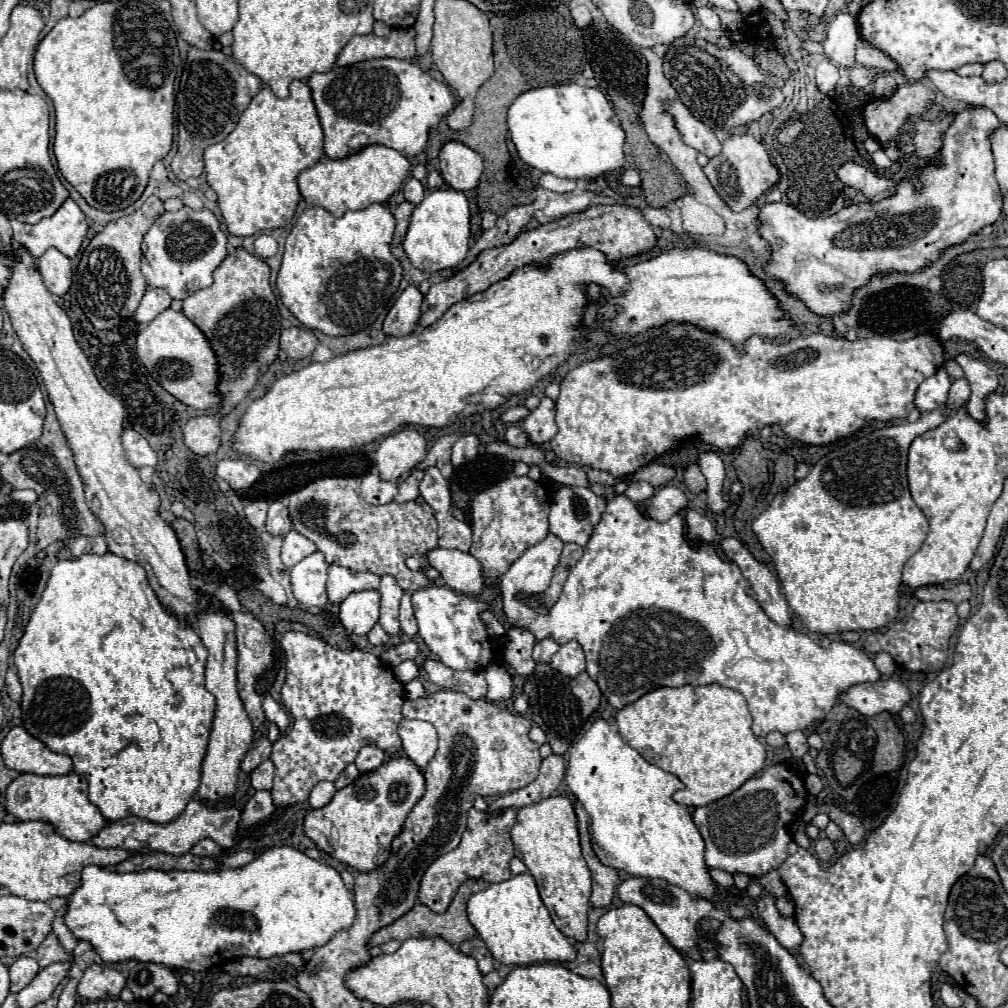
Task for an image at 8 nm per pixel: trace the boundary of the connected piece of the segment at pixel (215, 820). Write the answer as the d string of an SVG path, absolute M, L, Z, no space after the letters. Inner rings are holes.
M192 798L188 802L188 806L184 808L184 812L174 818L172 822L166 824L156 824L156 822L148 822L142 820L138 816L126 816L118 822L110 822L106 828L102 828L92 842L98 848L118 848L124 846L126 838L134 838L142 844L142 848L138 848L138 852L168 852L168 854L186 854L186 850L190 850L198 840L202 838L212 838L216 844L220 844L222 848L232 848L236 844L236 836L238 836L238 826L240 826L240 816L242 812L234 806L224 806L224 808L216 808L216 806L208 806L204 800Z

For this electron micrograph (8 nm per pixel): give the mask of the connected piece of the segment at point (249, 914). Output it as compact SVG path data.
M282 846L262 852L242 868L210 872L144 870L120 874L100 866L86 866L82 870L82 886L68 898L64 922L78 940L90 942L108 964L134 958L200 972L234 956L270 958L322 946L338 930L350 928L354 916L354 894L346 890L340 874L332 866L312 860L292 846Z

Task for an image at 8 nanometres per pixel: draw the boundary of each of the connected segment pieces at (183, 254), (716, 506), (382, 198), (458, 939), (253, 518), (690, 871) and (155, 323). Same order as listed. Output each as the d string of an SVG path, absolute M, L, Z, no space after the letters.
M184 206L178 212L164 212L142 242L142 274L146 284L150 288L164 288L172 298L184 300L212 284L212 272L226 258L226 244L226 234L212 210L196 212Z
M704 452L698 460L698 466L708 482L706 496L708 496L708 508L712 512L722 512L726 508L726 502L722 500L722 482L724 482L724 464L718 454Z
M372 144L342 160L322 158L298 176L298 188L308 204L322 206L334 216L342 216L348 210L362 210L374 202L386 202L404 184L408 174L410 160L406 156L388 146Z
M468 880L468 882L464 882L460 888L458 888L458 892L456 892L456 896L452 898L452 902L450 902L450 906L448 906L448 910L444 912L444 914L436 914L436 912L432 912L430 908L426 908L424 904L416 904L410 912L406 912L402 918L398 918L396 922L392 922L390 926L384 926L384 928L380 928L378 932L374 932L372 934L372 938L368 940L368 948L374 948L374 946L380 946L382 942L388 942L388 938L392 938L392 940L398 940L398 942L404 942L406 938L432 938L432 936L440 936L440 938L444 938L448 944L452 944L452 946L460 946L464 940L470 940L470 938L474 938L476 936L476 930L474 930L474 926L468 922L468 918L466 918L466 902L468 902L468 898L470 898L470 894L474 894L474 892L480 892L480 890L484 890L486 888L486 882L484 880Z
M264 500L250 502L250 504L244 508L244 514L246 514L248 524L254 526L254 528L262 528L264 522L266 522L266 508L268 508L268 504L266 504Z
M606 720L594 722L590 730L582 736L582 740L570 748L566 766L566 784L590 816L592 848L604 866L624 870L630 876L662 878L674 886L684 888L692 896L708 900L716 894L714 882L724 888L732 886L734 880L728 872L716 868L708 870L708 866L704 864L704 840L692 822L690 810L672 800L672 794L684 788L684 784L674 774L646 762L632 746L628 746L622 740L622 736L614 728L610 728Z
M172 308L158 314L136 338L136 354L148 372L158 380L158 384L168 390L174 398L182 400L186 406L196 410L208 410L222 404L222 392L216 388L220 384L220 364L216 362L214 348L210 346L204 332L190 322L182 312Z

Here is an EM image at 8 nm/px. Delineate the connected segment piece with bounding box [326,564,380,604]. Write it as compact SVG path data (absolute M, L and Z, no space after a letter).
M332 564L328 568L328 598L334 604L340 604L348 594L360 592L360 590L370 590L380 586L380 576L372 572L354 572L348 568L342 568L338 564Z

